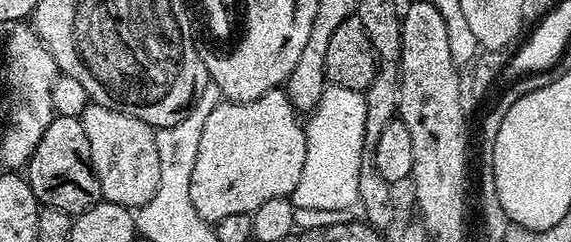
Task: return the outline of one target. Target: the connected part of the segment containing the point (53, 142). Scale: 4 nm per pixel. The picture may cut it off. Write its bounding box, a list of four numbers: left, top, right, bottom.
[24,116,102,215]

